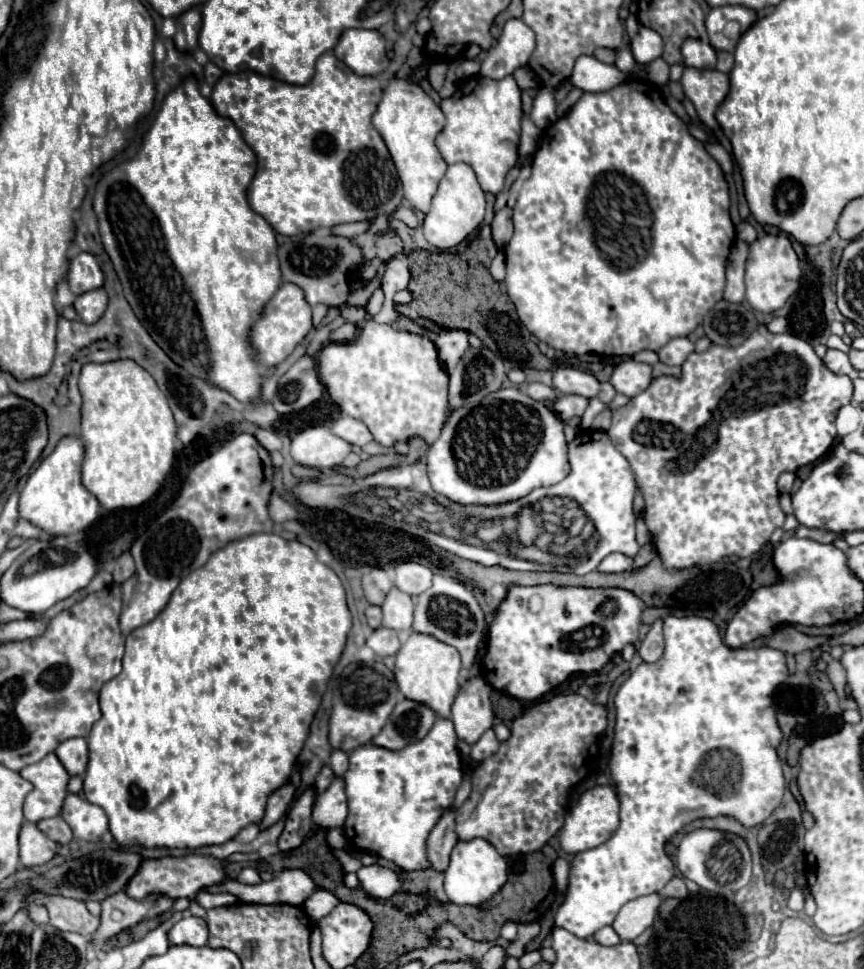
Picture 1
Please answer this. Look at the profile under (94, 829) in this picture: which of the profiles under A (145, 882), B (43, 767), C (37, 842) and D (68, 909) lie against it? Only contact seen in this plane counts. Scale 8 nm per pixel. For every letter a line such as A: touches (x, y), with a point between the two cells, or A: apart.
A: apart
B: touches (63, 804)
C: apart
D: apart

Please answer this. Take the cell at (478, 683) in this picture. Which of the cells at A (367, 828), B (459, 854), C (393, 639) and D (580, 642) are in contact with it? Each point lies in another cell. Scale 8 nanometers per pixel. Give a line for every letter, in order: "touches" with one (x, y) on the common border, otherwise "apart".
A: touches (454, 727)
B: apart
C: apart
D: touches (487, 682)

